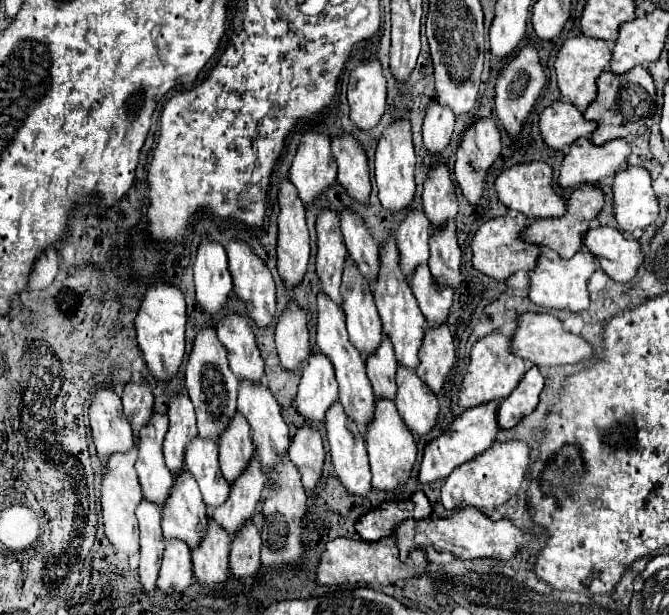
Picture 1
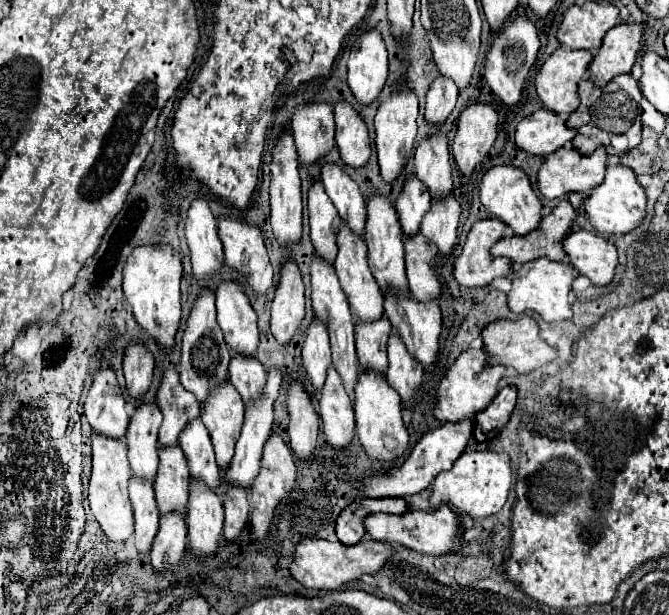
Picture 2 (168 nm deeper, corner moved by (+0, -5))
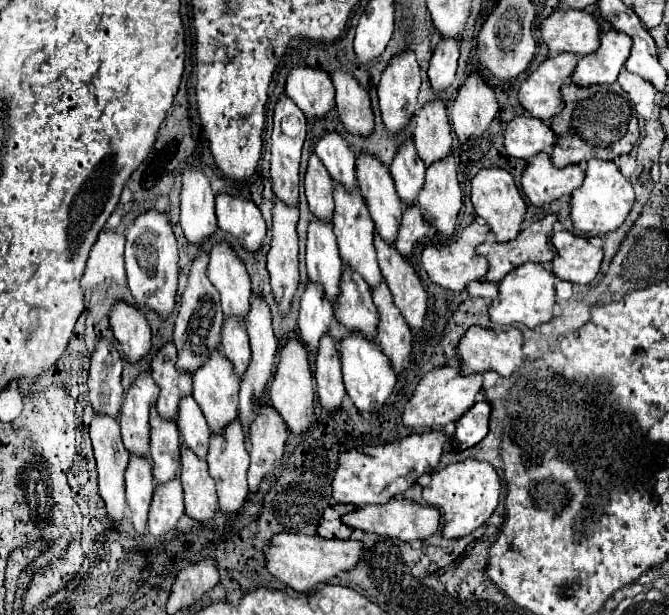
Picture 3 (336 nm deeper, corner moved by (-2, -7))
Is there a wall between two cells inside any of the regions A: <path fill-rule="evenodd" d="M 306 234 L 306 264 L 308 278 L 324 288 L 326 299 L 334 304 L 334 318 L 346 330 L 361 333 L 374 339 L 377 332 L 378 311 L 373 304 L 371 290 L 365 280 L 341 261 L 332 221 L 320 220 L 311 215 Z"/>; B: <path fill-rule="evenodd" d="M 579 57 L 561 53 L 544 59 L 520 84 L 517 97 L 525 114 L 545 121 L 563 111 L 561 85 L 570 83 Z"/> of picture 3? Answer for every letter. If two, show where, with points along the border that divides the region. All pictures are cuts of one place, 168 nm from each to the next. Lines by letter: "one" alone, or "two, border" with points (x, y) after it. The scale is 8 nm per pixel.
A: two, border (345, 266), (341, 270), (339, 293), (334, 304)
B: one

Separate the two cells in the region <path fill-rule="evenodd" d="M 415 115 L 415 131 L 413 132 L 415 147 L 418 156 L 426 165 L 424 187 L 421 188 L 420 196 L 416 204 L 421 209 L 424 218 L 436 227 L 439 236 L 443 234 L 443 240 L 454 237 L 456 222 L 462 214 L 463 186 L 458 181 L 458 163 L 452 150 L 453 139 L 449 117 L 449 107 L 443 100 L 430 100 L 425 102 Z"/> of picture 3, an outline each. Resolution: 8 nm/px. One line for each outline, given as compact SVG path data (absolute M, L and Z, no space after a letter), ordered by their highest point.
M443 100L425 102L415 115L415 131L413 132L418 156L426 166L446 159L452 148L452 125L449 107Z
M451 151L446 159L437 160L430 166L426 166L424 187L421 188L420 196L416 200L416 204L421 209L424 218L436 227L439 236L443 234L443 240L454 237L456 222L462 214L463 204L463 186L458 181L458 163L454 157L454 151Z

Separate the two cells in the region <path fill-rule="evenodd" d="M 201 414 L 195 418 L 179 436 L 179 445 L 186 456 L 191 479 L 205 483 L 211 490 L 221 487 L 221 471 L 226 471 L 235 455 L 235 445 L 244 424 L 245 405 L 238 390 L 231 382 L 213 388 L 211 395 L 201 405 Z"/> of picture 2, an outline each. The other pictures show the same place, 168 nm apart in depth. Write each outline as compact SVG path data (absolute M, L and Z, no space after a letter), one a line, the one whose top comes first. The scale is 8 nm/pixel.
M225 382L211 390L211 395L201 407L201 421L212 440L218 466L226 471L243 428L244 402L231 382Z
M195 418L179 436L179 445L186 456L191 479L205 483L211 490L221 487L221 471L215 457L214 446L208 430L201 421Z

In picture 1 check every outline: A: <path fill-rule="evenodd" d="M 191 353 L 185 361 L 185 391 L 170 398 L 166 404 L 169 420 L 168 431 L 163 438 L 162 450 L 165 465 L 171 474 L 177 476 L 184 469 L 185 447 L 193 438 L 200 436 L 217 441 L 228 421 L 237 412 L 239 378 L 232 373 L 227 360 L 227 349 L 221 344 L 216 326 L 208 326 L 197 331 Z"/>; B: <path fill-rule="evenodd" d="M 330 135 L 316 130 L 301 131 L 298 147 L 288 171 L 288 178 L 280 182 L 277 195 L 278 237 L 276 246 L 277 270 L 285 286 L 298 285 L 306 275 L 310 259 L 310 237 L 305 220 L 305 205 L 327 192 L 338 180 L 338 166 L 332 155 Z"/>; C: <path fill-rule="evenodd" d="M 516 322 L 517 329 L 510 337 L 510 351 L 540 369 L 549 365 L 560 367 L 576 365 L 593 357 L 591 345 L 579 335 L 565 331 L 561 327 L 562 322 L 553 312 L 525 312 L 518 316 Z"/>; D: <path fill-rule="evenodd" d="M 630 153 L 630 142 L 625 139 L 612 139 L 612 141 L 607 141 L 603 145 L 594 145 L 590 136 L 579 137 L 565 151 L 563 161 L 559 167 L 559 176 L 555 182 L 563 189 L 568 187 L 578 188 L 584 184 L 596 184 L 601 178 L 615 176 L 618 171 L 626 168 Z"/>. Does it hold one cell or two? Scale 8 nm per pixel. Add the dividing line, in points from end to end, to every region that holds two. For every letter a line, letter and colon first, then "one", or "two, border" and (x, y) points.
A: two, border (185, 391), (195, 411), (198, 435)
B: two, border (289, 177), (300, 201), (304, 205)
C: one
D: one

